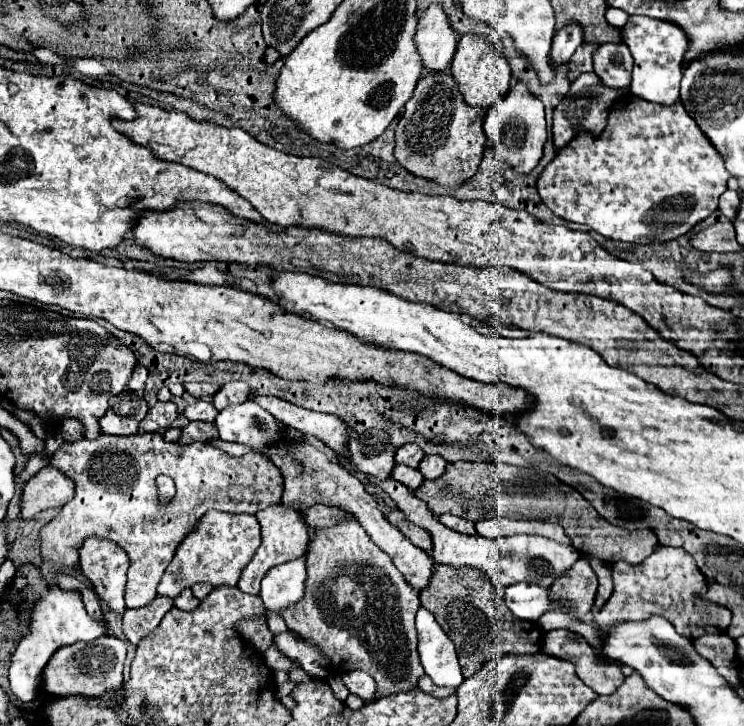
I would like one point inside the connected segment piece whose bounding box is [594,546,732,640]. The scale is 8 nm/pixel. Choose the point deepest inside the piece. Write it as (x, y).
(668, 582)

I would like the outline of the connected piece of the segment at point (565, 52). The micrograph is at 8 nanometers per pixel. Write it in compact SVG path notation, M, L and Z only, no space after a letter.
M568 22L562 30L556 30L554 34L550 58L554 58L556 62L566 62L580 44L582 44L582 24Z

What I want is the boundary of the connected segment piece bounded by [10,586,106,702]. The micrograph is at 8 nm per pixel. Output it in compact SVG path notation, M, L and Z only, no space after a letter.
M50 586L48 594L36 602L34 612L32 612L32 620L30 620L30 632L20 640L20 644L12 656L12 666L10 666L10 688L12 688L12 692L20 700L30 702L36 696L36 688L40 684L42 668L48 664L48 660L52 658L52 654L58 648L74 644L78 640L90 642L90 640L102 636L104 632L106 632L104 626L100 626L98 622L94 622L86 614L86 608L82 604L82 596L78 596L78 592L74 592L74 590L66 592L62 588Z

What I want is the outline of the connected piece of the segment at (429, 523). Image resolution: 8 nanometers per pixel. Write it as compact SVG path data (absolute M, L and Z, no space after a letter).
M390 478L386 482L380 482L380 480L372 480L372 482L390 494L390 498L398 504L398 508L406 514L406 518L410 522L418 524L420 528L426 528L432 534L432 542L434 542L434 556L432 558L436 562L452 564L452 566L480 568L490 576L490 580L498 588L508 588L508 586L518 584L518 582L530 582L530 584L538 584L540 588L550 588L552 582L562 572L566 572L566 568L572 568L574 562L580 558L580 552L574 546L558 544L554 540L542 538L542 536L526 536L526 534L508 536L508 538L484 538L478 534L462 536L460 532L446 528L430 512L430 508L426 508L424 500L418 500L404 484L398 484L394 478Z

